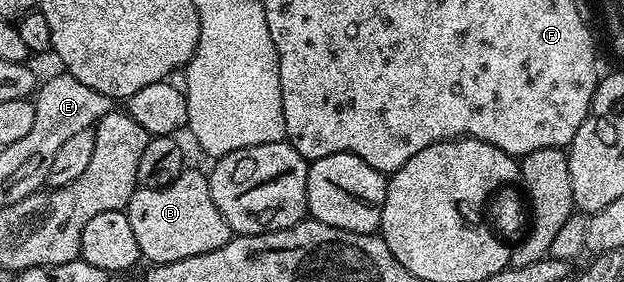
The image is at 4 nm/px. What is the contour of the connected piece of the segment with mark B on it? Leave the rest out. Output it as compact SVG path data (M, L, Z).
M184 170L166 187L138 187L124 210L139 244L142 256L150 264L183 261L183 257L199 257L227 245L231 232L223 213L211 197L206 173Z

